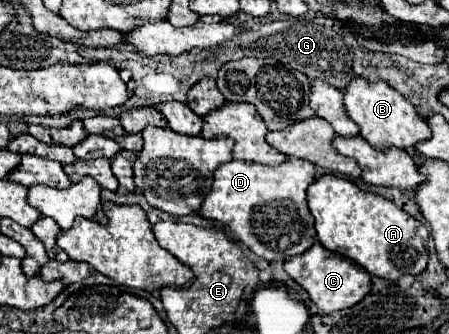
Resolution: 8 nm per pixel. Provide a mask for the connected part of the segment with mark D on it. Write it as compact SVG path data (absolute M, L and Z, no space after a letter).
M288 158L276 168L230 160L216 168L210 194L200 206L204 218L230 228L232 238L246 244L256 256L266 260L288 260L308 250L314 240L314 218L308 210L306 188L312 184L316 168L308 160Z

